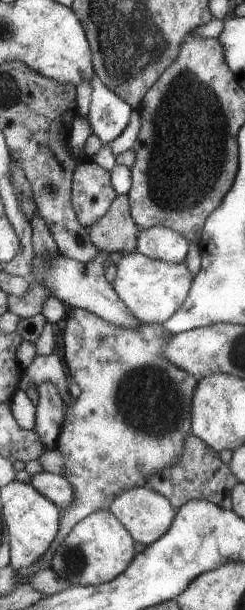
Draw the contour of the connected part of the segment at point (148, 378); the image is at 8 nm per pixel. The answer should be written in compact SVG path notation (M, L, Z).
M70 308L69 316L65 319L65 328L63 328L63 358L64 362L67 364L67 370L69 370L69 376L71 380L76 382L81 389L81 394L75 399L71 407L66 408L66 414L64 418L64 424L62 426L61 432L57 438L57 447L55 450L59 452L59 456L65 458L65 468L63 468L63 476L71 482L73 486L73 500L69 504L69 508L62 508L61 515L62 518L59 520L59 534L55 538L54 542L51 542L50 548L47 550L46 554L43 554L42 558L39 558L38 562L27 568L19 568L17 570L17 576L21 578L29 578L31 574L39 572L39 570L45 570L45 568L51 569L51 558L55 554L55 550L59 548L59 544L69 536L71 530L74 526L81 522L84 518L90 516L91 513L95 511L109 511L110 506L113 504L115 498L121 496L126 490L131 490L137 487L145 487L147 482L150 481L151 474L171 466L179 454L183 454L183 448L185 448L186 440L190 437L191 433L191 400L193 400L195 389L198 388L199 377L195 374L189 374L189 372L175 366L173 362L169 362L167 358L163 358L163 346L165 342L171 338L172 335L163 328L161 324L157 323L142 323L139 328L135 330L129 330L129 328L121 328L121 326L115 326L111 322L105 322L103 318L99 318L97 314L93 314L90 311L80 308Z

